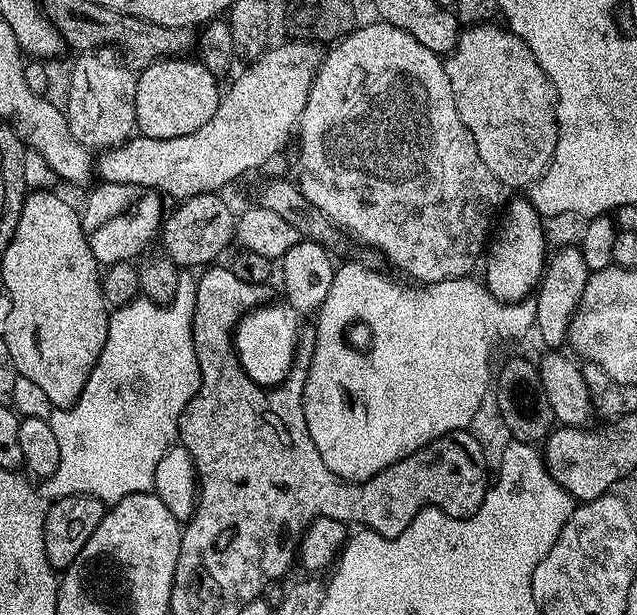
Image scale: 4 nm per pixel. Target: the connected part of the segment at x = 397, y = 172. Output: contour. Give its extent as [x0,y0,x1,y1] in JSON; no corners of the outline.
[297,21,501,285]

